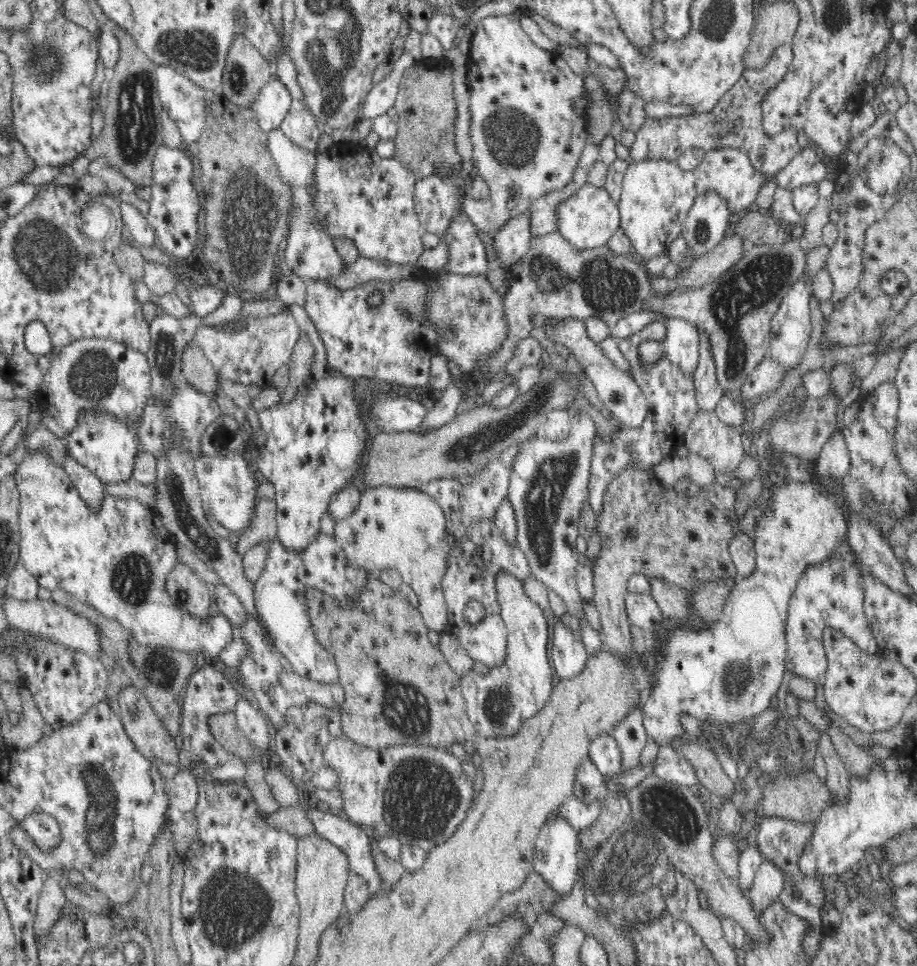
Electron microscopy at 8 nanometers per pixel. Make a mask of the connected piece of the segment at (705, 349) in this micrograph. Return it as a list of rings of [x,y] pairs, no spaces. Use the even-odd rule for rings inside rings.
[[[698,330],[698,336],[700,339],[700,346],[698,346],[700,360],[698,360],[698,369],[694,372],[693,377],[695,395],[699,410],[712,412],[724,396],[724,391],[718,383],[709,336],[701,330]]]

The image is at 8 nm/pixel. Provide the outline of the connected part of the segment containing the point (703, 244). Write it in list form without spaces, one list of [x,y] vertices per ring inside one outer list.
[[[708,189],[692,203],[684,220],[682,236],[694,257],[705,255],[729,235],[732,214],[724,197]]]

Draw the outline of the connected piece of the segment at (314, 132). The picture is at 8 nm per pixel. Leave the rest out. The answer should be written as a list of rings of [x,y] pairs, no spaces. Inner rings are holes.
[[[306,108],[290,111],[282,120],[280,128],[292,143],[316,151],[322,132],[315,116]]]

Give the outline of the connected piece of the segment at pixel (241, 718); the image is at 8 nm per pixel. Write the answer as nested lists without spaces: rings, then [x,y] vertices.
[[[240,698],[234,712],[241,731],[256,740],[262,749],[267,750],[270,741],[268,722],[255,703]]]

